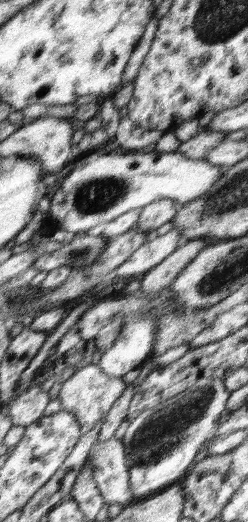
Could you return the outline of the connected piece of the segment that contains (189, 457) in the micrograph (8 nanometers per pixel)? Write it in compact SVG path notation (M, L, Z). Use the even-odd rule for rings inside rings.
M224 378L198 379L184 392L180 392L177 396L140 412L136 418L131 420L121 440L127 455L129 490L132 497L143 499L147 495L154 492L158 493L176 481L183 479L196 462L203 445L214 437L216 426L218 426L218 418L224 412L224 404L229 402L228 396L230 396L230 391L224 388Z

